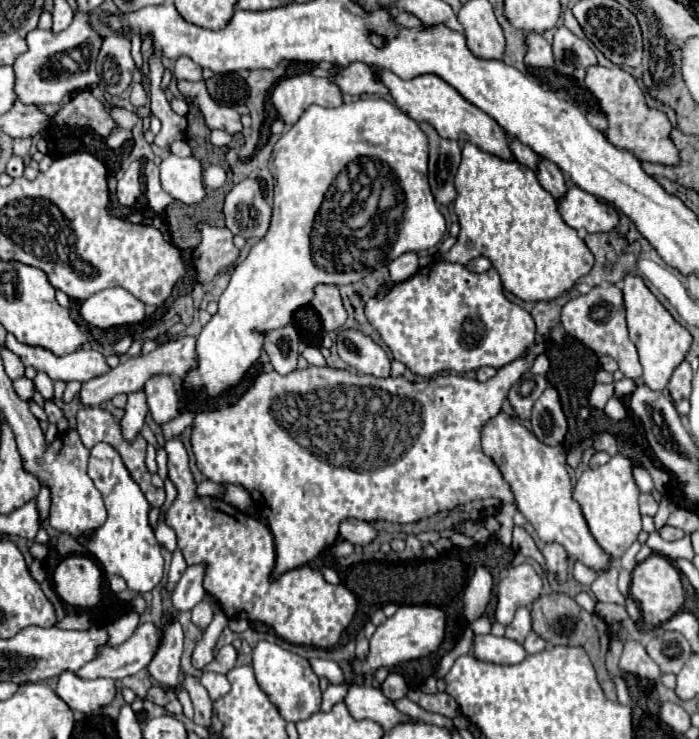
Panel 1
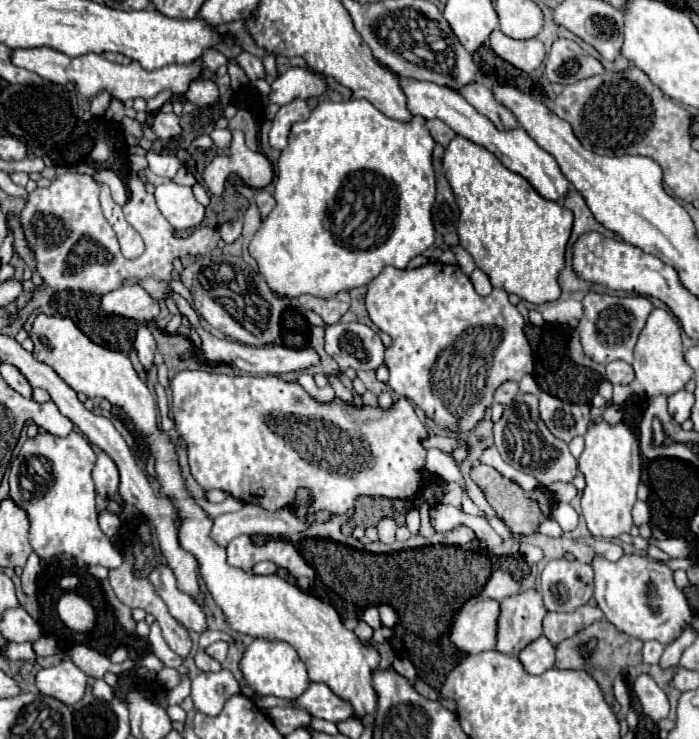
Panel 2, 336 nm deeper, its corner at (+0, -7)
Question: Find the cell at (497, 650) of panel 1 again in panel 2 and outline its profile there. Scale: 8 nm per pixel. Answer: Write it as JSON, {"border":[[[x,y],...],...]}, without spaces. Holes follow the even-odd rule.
{"border":[[[535,639],[529,647],[525,647],[525,651],[519,653],[519,659],[525,667],[525,671],[529,671],[531,675],[541,675],[547,669],[555,667],[555,645],[547,639]]]}

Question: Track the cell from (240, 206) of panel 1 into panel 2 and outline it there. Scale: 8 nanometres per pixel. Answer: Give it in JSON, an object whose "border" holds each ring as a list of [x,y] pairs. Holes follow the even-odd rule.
{"border":[[[257,189],[257,193],[255,193],[255,203],[257,203],[257,207],[259,207],[259,211],[261,211],[263,217],[267,217],[267,215],[271,213],[271,209],[275,207],[273,195],[267,193],[265,189]]]}

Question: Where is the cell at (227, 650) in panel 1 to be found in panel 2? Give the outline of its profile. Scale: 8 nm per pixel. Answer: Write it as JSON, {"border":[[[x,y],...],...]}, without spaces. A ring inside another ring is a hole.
{"border":[[[197,651],[197,653],[195,653],[195,665],[197,665],[201,671],[219,671],[219,669],[221,669],[221,663],[215,661],[213,657],[209,657],[205,651]]]}

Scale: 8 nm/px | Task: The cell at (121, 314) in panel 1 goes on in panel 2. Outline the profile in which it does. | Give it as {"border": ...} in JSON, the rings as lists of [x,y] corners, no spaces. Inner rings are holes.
{"border":[[[123,285],[103,295],[103,315],[123,315],[139,323],[147,323],[159,315],[159,301],[153,299],[141,285]]]}

